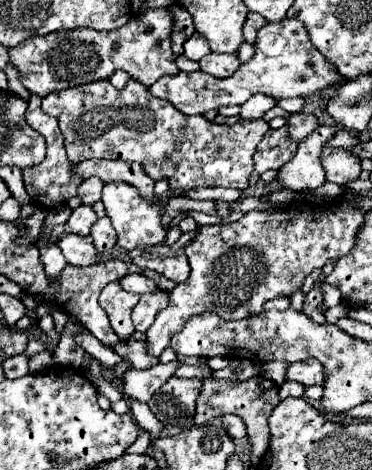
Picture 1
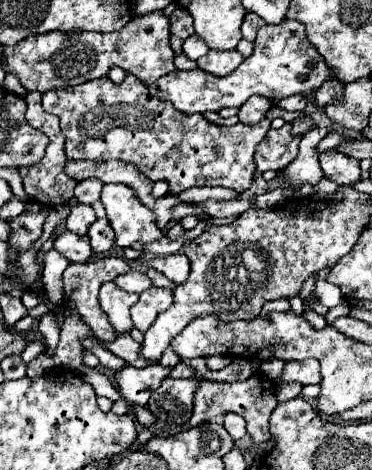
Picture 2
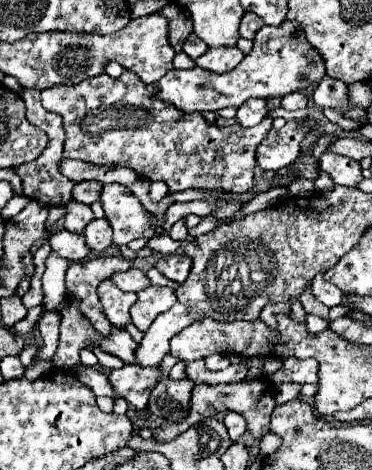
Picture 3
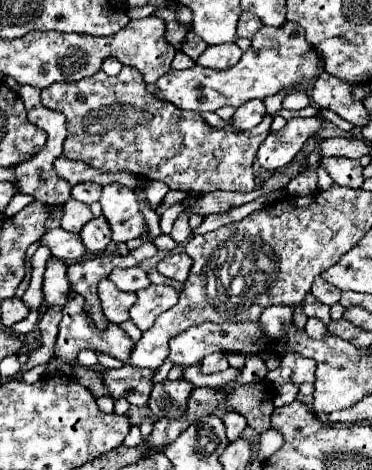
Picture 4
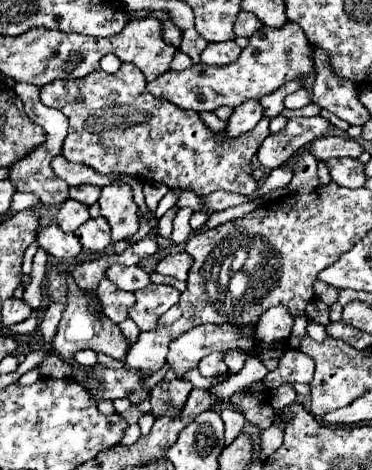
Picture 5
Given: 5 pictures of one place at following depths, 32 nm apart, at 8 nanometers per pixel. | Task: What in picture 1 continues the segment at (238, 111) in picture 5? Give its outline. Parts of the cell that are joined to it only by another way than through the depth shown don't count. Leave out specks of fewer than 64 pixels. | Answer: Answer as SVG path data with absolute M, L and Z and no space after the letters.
M256 94L240 108L240 120L260 120L272 106L276 106L276 100L264 94Z

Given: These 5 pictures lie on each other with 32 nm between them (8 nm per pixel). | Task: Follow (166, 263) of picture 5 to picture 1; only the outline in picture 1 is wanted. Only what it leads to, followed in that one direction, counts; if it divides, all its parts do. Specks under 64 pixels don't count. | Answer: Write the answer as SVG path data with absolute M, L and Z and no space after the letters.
M184 254L172 256L172 258L152 259L141 255L134 258L132 262L142 269L154 270L154 272L158 272L158 274L162 274L168 280L174 280L174 282L184 282L190 274L190 264L188 264L188 258Z

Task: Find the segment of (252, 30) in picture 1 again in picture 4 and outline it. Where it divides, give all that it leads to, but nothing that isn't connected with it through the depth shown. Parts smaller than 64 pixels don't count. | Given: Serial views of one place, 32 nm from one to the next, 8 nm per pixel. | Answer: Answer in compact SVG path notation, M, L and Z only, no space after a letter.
M242 12L240 14L240 20L238 20L238 26L236 26L236 32L238 36L242 38L252 38L256 34L256 30L262 28L262 22L258 20L258 16L254 16L252 12Z

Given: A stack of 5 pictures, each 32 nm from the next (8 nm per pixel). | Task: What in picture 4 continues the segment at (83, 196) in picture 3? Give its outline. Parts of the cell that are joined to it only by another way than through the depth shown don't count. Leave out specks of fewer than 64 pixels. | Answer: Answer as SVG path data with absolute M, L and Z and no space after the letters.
M76 184L76 186L72 186L72 198L74 200L78 200L78 202L84 202L84 204L94 204L94 202L98 202L98 198L100 198L100 192L102 192L102 186L98 186L98 184Z

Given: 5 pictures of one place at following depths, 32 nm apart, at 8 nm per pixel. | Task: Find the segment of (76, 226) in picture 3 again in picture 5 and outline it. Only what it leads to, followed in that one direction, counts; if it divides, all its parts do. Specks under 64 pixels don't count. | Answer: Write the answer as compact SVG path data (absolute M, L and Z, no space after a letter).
M66 200L62 208L56 214L56 224L64 232L74 232L80 224L84 224L90 218L88 206L76 202L76 200Z

